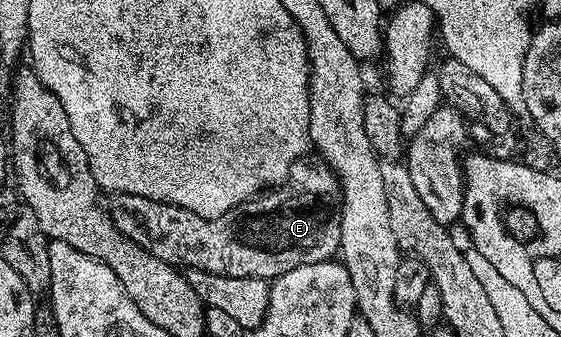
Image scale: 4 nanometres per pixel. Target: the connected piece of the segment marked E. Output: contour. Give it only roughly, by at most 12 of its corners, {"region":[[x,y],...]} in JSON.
{"region":[[340,188],[197,215],[123,191],[116,229],[179,269],[273,281],[340,251]]}

